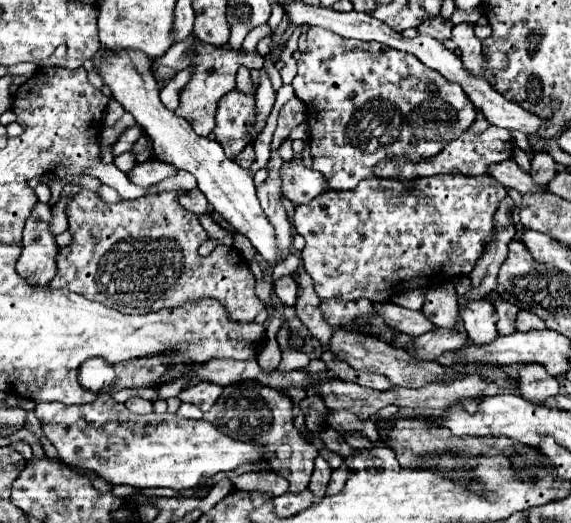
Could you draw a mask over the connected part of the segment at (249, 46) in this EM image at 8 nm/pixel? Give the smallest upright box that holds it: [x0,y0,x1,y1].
[242,23,272,53]

